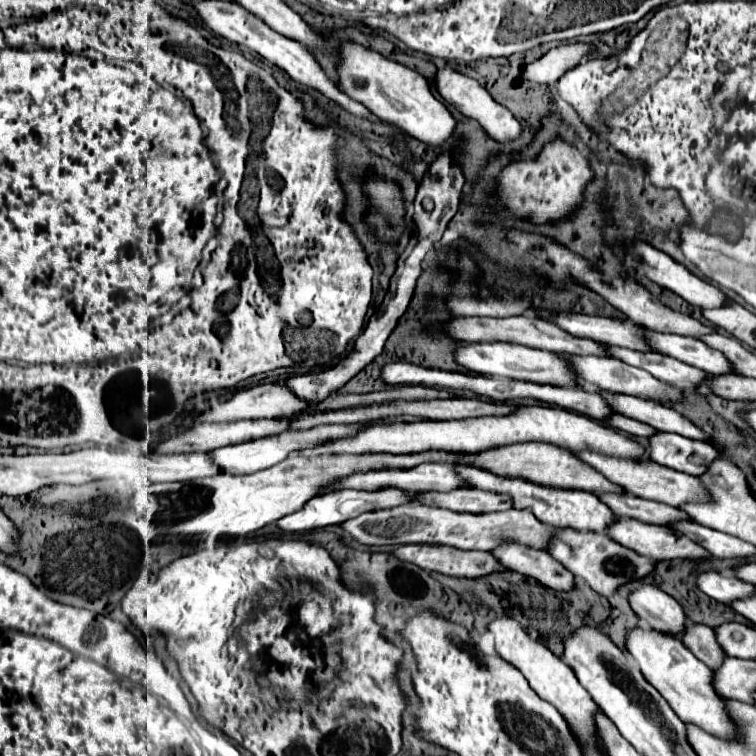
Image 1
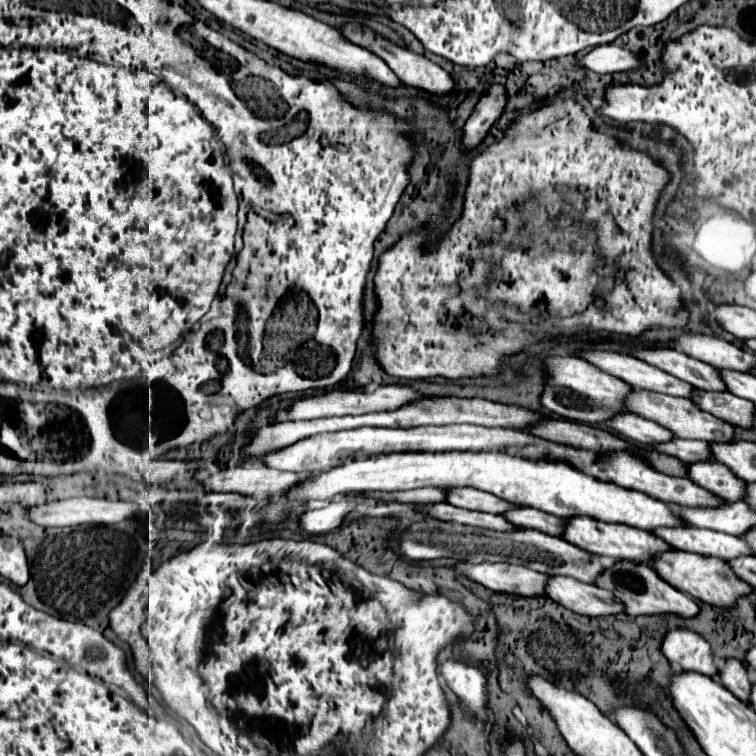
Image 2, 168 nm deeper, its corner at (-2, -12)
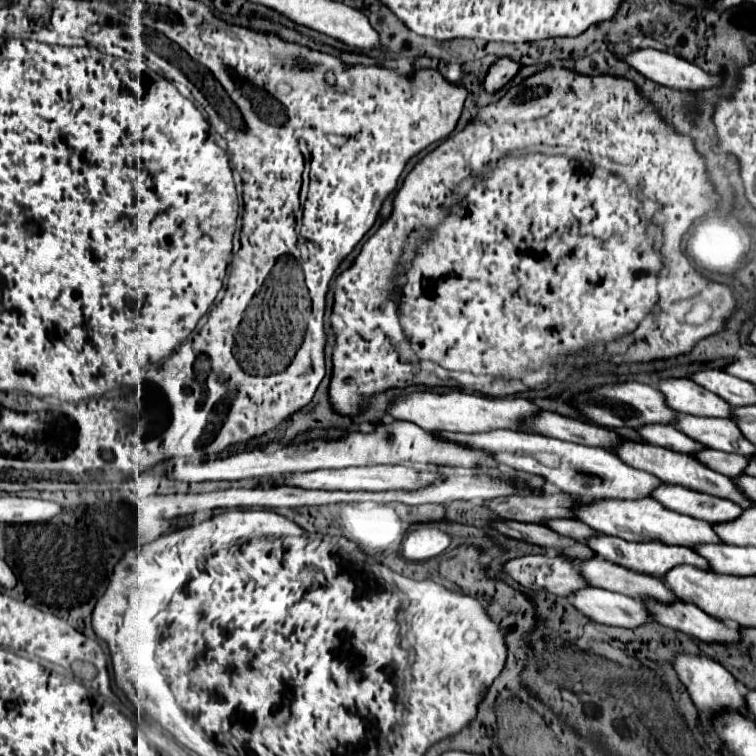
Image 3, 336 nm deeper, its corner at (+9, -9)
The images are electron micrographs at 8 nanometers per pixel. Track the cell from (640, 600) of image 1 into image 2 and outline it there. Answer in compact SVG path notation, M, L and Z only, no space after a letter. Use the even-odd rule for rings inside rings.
M670 628L662 638L662 652L674 668L696 670L704 676L716 676L716 664L710 644L688 628Z

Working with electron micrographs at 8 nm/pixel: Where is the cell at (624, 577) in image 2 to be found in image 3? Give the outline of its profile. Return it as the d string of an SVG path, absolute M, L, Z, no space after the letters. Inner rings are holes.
M657 601L645 603L647 609L653 613L653 619L661 625L673 627L677 631L683 631L691 637L697 637L699 641L705 643L737 643L741 641L741 631L735 625L723 623L719 619L713 619L711 615L703 613L699 607L691 603L671 603L663 605Z

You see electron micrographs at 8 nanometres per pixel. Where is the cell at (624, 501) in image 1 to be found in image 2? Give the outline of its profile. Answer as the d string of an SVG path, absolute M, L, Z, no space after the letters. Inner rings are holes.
M676 526L676 528L656 528L654 536L672 544L674 548L696 552L702 556L720 556L722 560L730 560L742 554L748 554L742 540L724 532L696 528L696 526Z

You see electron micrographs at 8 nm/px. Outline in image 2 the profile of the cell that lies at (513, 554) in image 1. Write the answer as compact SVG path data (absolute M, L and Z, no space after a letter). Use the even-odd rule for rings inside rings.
M550 576L544 588L546 596L564 608L584 614L584 616L608 616L620 612L616 608L612 596L608 592L600 592L600 588L592 584L584 584L570 576Z

